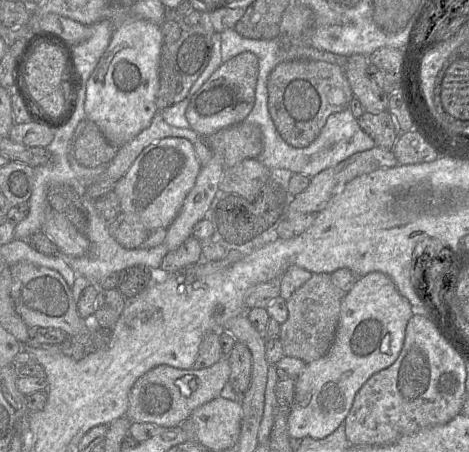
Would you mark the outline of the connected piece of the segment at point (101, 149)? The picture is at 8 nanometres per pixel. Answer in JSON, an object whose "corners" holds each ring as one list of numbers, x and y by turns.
{"corners":[[85,119,77,126,72,144,73,156,85,167,110,163,118,147,110,143,93,122]]}

